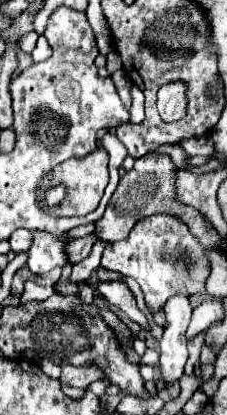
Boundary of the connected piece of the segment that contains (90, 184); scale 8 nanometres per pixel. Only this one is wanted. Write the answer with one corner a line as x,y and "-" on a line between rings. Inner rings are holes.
98,147
94,153
84,158
72,158
64,163
60,163
58,167
54,167
42,181
40,181
40,187
36,191
36,199
38,199
38,205
42,205
42,199
44,199
44,191
56,187
56,185
64,185
66,189
66,197
62,199
62,203
58,207
54,207
52,211
48,211
50,215
58,215
58,217
74,217
74,215
86,215
90,211
94,211
100,203
100,197
108,185
108,153

